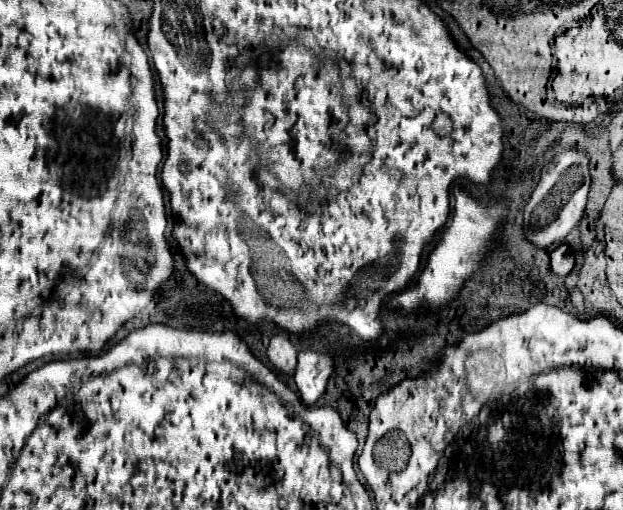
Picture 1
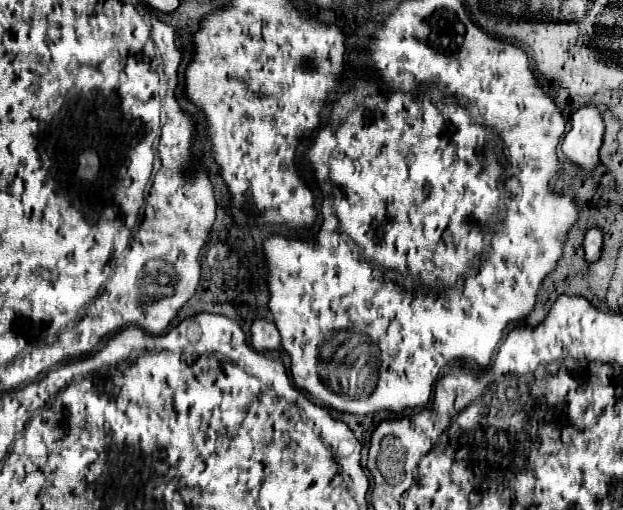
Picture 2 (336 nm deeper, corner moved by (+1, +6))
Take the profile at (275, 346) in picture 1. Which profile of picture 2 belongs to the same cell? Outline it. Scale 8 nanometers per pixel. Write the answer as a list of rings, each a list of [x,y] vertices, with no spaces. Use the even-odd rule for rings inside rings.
[[[260,318],[252,324],[252,346],[260,352],[276,350],[280,346],[280,334],[278,334],[274,322]]]

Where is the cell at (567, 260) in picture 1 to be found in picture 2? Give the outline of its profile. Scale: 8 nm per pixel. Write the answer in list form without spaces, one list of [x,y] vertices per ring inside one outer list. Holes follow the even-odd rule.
[[[590,228],[584,236],[584,254],[586,262],[596,262],[600,258],[600,248],[602,248],[602,232],[598,228]]]

